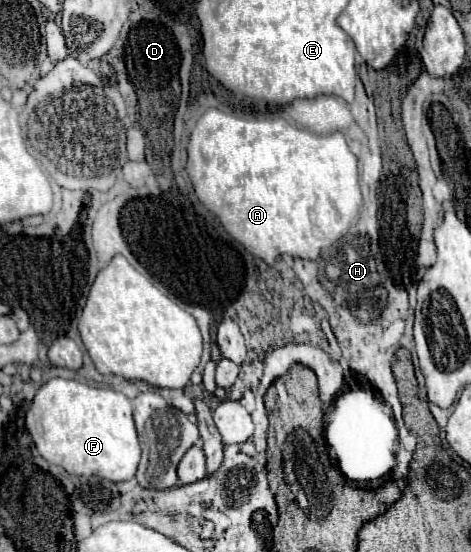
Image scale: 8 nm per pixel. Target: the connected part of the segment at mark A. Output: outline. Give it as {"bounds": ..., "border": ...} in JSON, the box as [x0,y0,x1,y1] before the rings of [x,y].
{"bounds":[186,109,362,265],"border":[[[208,109],[196,123],[190,143],[188,143],[188,163],[186,163],[186,171],[190,175],[190,181],[194,185],[196,197],[202,201],[202,205],[212,211],[220,223],[224,225],[224,229],[236,239],[240,241],[252,255],[264,259],[268,265],[274,265],[274,261],[288,253],[292,257],[312,257],[316,259],[320,255],[322,249],[330,247],[334,241],[338,241],[344,233],[348,233],[348,229],[360,219],[360,209],[362,209],[362,191],[360,191],[360,181],[358,181],[358,159],[356,155],[348,149],[346,137],[342,137],[344,133],[336,131],[336,133],[328,133],[328,135],[318,135],[306,129],[300,129],[296,125],[290,125],[286,119],[240,119],[234,115],[228,115],[220,109]]]}

